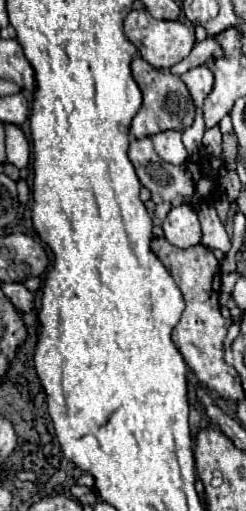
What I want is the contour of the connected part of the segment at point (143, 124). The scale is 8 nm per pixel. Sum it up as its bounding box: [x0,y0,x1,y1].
[130,57,196,139]

